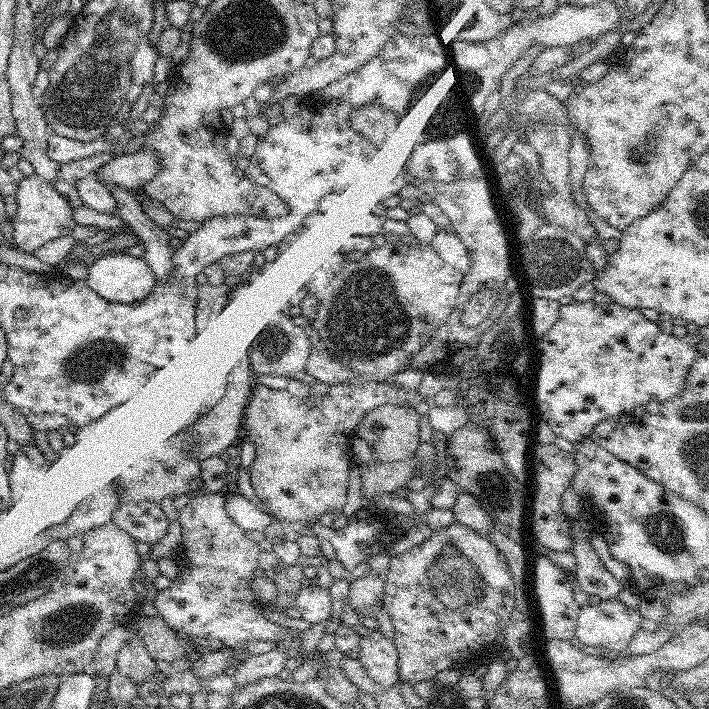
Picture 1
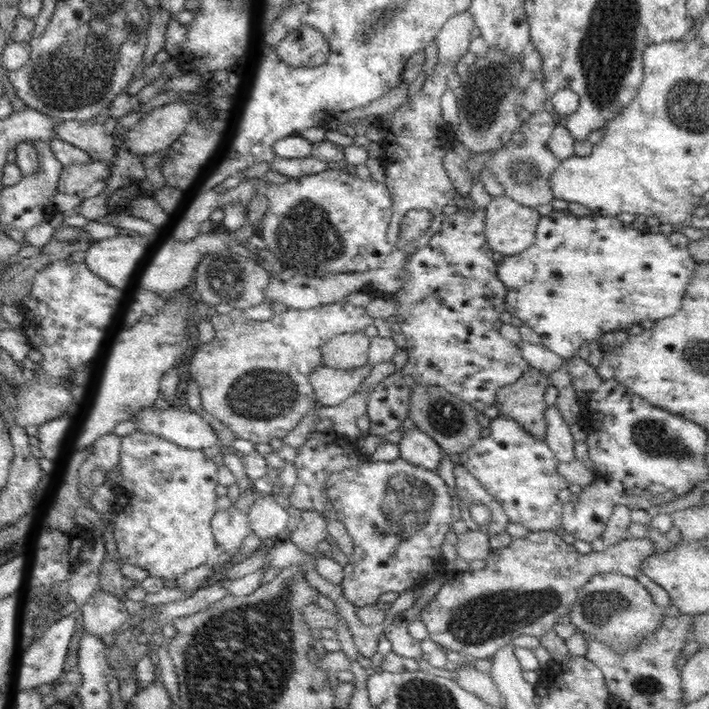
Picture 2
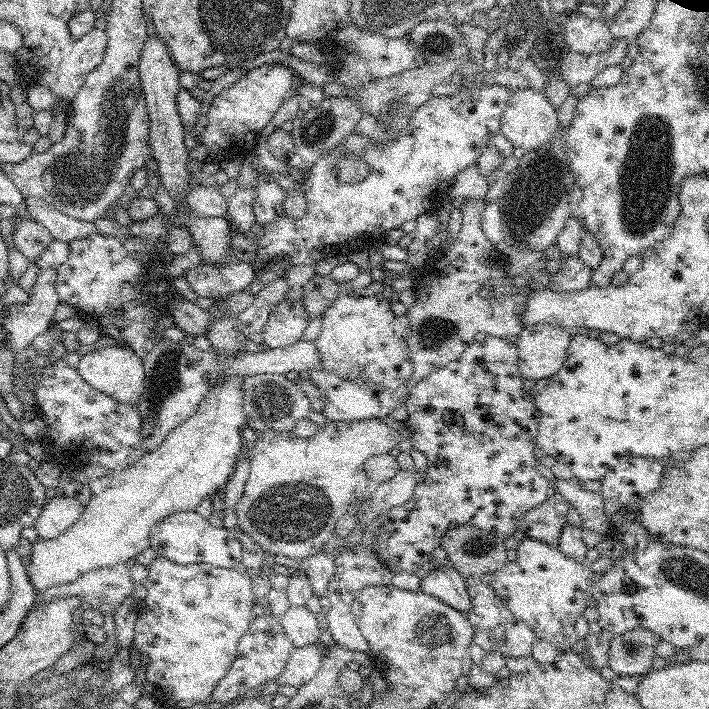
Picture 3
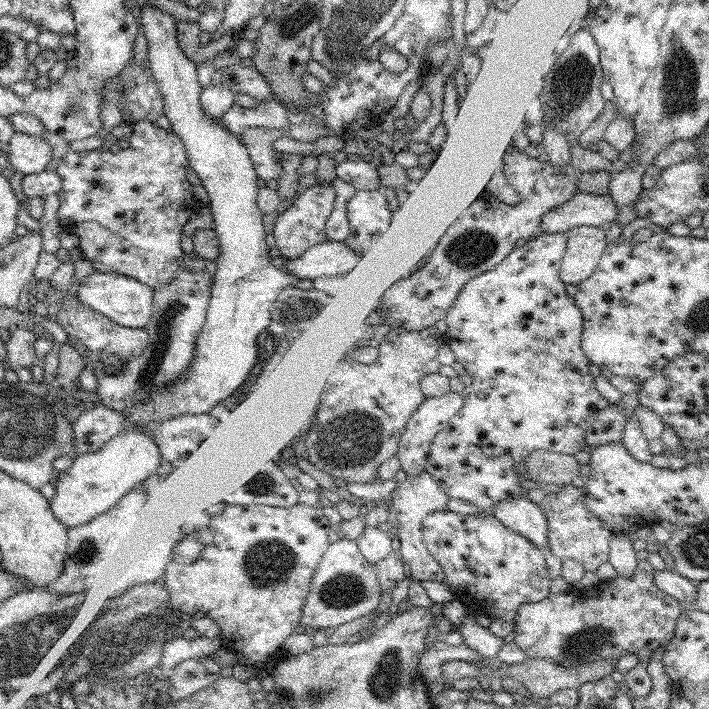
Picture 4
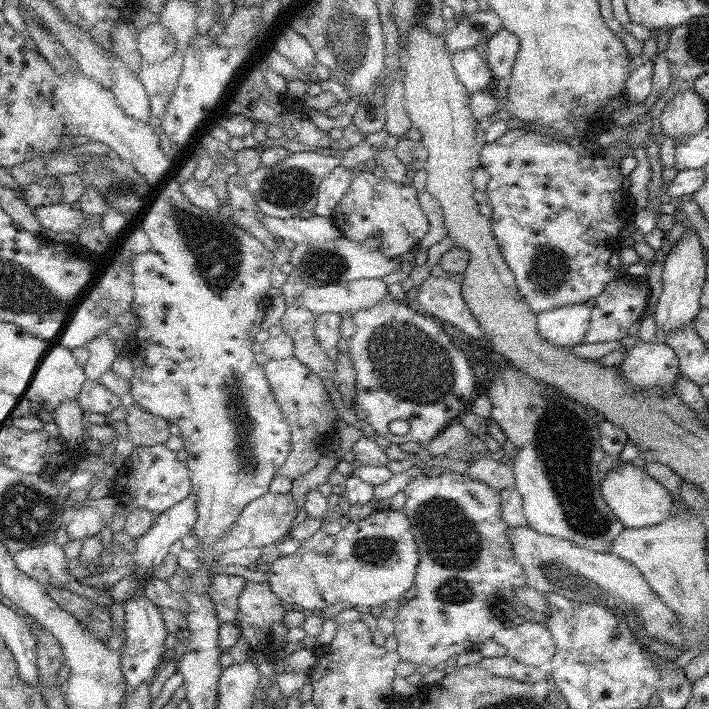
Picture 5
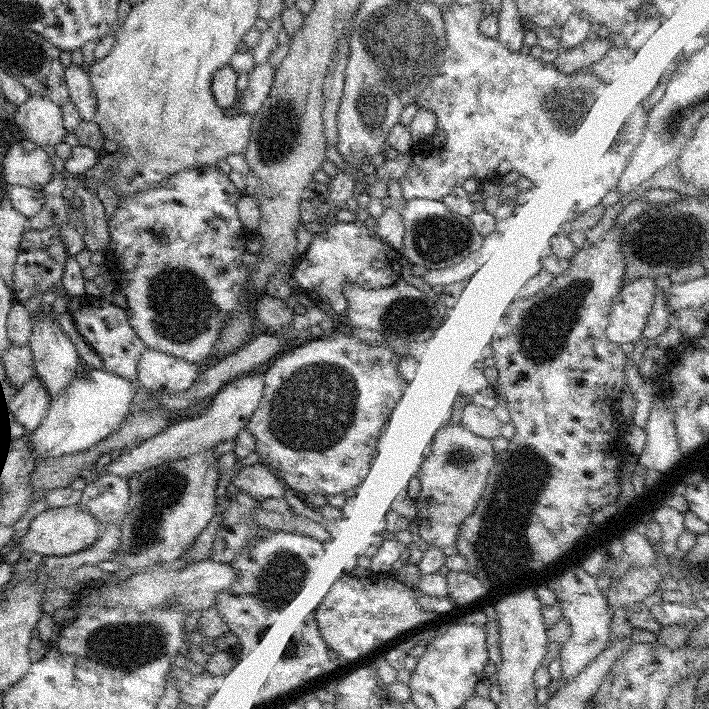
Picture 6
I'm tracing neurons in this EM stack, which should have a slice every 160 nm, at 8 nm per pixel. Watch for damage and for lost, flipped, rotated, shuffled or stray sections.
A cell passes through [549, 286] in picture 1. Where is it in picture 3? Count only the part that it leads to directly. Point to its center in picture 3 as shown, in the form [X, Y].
[571, 276]

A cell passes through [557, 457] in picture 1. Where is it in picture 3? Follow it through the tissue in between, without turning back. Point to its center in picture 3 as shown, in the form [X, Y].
[542, 523]

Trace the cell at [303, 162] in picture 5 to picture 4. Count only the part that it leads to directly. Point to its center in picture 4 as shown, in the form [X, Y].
[361, 175]

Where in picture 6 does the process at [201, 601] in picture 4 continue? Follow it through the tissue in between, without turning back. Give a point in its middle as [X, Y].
[293, 672]

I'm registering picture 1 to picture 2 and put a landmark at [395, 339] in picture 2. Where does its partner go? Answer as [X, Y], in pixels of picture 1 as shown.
[448, 415]

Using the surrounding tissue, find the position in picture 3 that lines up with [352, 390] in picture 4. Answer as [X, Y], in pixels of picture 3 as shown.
[300, 462]

